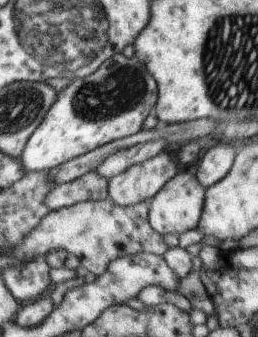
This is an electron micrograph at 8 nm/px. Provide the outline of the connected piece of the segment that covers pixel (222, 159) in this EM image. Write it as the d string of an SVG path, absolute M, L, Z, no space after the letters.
M220 140L207 151L200 165L196 166L196 177L205 189L226 177L232 168L237 149L237 142L230 141L229 144L229 141Z

